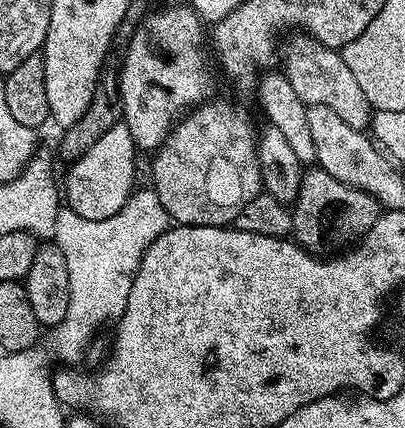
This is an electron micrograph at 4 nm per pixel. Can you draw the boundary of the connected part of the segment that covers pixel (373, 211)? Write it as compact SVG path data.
M316 165L306 166L302 170L299 193L296 201L291 205L291 210L293 242L310 255L318 257L340 252L356 244L383 213L383 209L375 201L375 197L371 197L371 193L363 193L363 189L351 189L351 185L343 185L343 181L335 181L331 173Z

